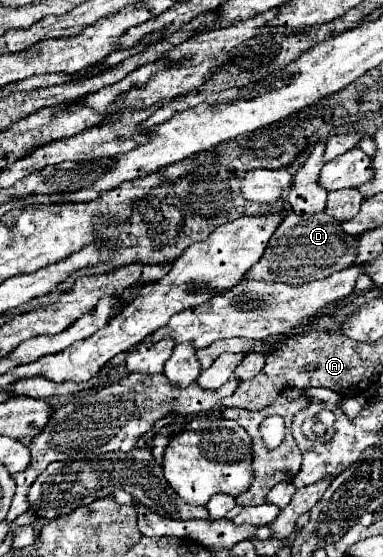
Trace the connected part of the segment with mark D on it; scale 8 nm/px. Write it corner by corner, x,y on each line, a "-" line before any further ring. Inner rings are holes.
291,211
273,233
273,239
269,241
269,247
261,257
261,261
245,277
281,281
289,285
319,281
335,271
351,267
355,261
355,245
357,245
357,237
345,235
341,223
337,223
329,215
317,213
303,217

